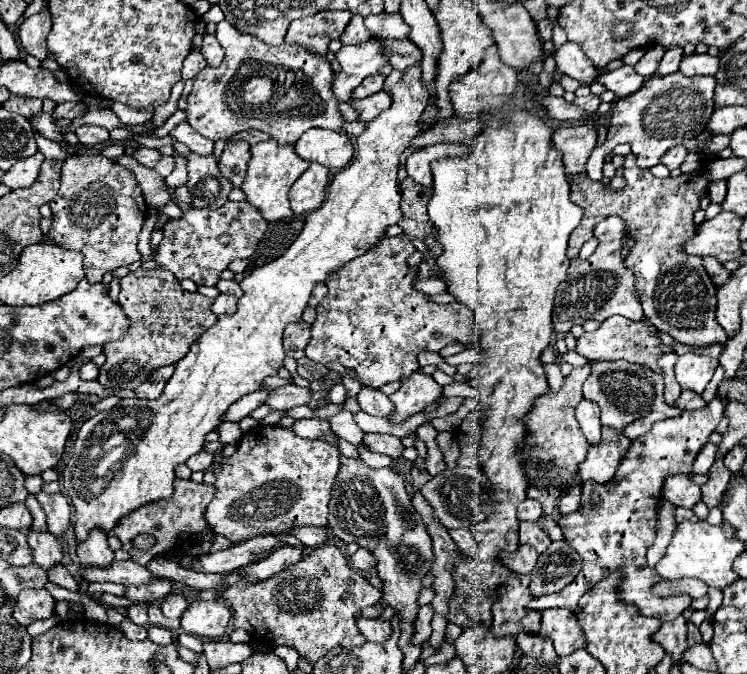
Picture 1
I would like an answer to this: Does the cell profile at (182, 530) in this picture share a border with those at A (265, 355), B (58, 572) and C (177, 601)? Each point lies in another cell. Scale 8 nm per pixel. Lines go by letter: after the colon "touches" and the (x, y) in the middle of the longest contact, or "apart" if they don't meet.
A: touches (144, 506)
B: apart
C: apart

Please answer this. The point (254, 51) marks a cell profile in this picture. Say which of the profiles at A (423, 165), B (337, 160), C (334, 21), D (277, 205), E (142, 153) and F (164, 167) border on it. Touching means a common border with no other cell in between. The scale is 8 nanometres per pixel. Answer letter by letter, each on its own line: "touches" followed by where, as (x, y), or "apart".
A: apart
B: touches (318, 127)
C: touches (304, 49)
D: touches (281, 143)
E: apart
F: apart

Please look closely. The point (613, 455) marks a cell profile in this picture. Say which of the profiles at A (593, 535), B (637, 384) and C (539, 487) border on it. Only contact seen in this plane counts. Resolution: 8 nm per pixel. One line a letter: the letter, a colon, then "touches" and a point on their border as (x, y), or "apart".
A: touches (615, 472)
B: touches (611, 428)
C: touches (580, 463)

